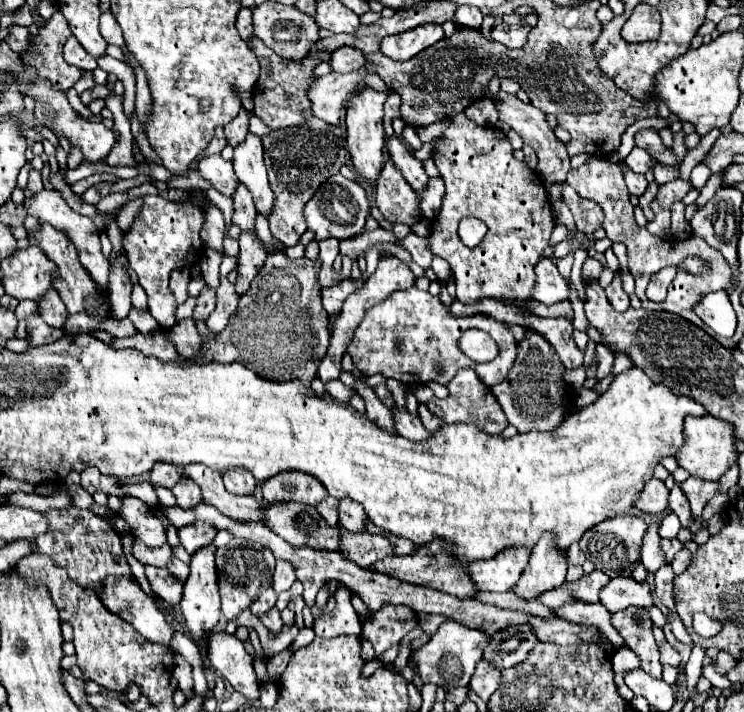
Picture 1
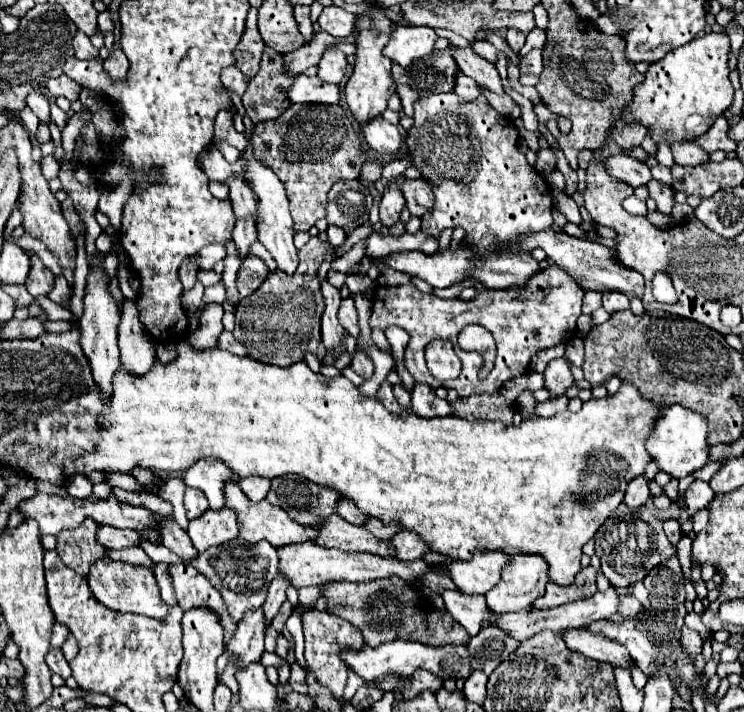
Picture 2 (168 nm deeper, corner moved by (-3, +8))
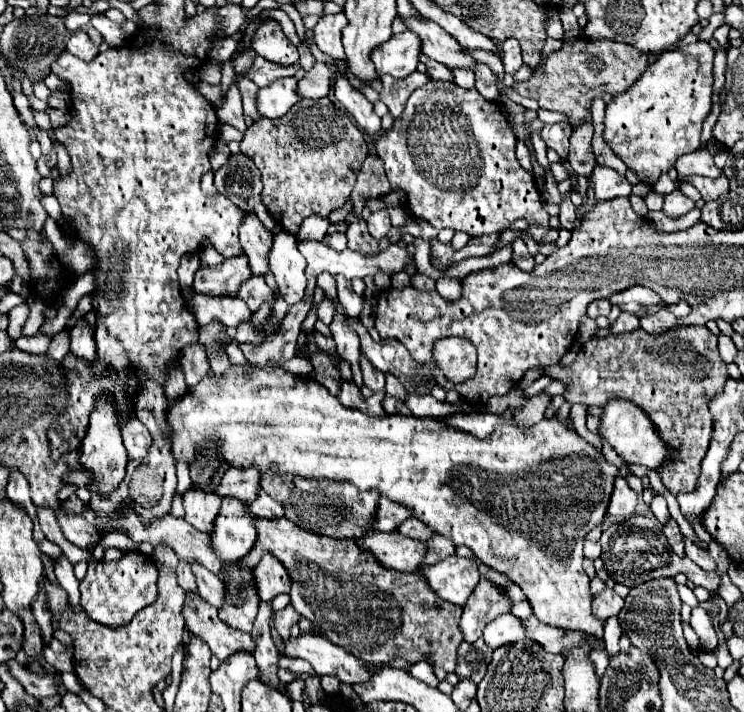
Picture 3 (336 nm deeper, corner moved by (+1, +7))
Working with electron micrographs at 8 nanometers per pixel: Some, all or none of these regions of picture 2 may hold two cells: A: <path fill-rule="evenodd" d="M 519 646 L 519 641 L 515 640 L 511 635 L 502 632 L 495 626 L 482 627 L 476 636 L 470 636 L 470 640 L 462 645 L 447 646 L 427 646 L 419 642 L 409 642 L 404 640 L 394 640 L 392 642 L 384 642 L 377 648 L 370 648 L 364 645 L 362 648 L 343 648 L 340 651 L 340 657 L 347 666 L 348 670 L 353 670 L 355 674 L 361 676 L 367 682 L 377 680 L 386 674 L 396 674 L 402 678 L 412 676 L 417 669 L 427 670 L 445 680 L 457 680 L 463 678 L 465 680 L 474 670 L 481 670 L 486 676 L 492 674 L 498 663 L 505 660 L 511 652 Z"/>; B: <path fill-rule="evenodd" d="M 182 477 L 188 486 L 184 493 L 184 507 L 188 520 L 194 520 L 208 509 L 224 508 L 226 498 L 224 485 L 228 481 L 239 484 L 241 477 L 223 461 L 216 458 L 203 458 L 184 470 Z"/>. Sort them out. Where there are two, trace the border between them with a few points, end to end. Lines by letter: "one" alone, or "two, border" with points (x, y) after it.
A: two, border (467, 643), (469, 664), (473, 670)
B: two, border (188, 487), (197, 487), (204, 494), (210, 508)

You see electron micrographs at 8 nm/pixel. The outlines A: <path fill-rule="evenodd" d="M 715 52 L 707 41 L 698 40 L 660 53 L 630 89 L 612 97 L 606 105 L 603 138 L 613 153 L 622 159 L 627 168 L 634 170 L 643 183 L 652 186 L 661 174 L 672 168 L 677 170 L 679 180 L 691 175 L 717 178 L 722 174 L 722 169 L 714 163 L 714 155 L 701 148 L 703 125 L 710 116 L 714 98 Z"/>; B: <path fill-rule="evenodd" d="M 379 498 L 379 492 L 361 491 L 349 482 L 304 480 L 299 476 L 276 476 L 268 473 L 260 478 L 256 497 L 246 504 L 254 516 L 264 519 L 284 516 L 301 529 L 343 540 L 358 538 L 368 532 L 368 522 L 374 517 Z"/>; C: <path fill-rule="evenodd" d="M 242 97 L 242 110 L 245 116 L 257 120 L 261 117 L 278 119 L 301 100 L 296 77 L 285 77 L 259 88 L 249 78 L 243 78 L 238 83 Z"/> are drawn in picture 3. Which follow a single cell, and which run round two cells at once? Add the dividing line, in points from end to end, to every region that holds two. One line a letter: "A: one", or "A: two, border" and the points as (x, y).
A: two, border (700, 148), (683, 153), (674, 162), (674, 167)
B: two, border (260, 488), (282, 506), (284, 515)
C: two, border (260, 88), (256, 92), (256, 108), (261, 116)

